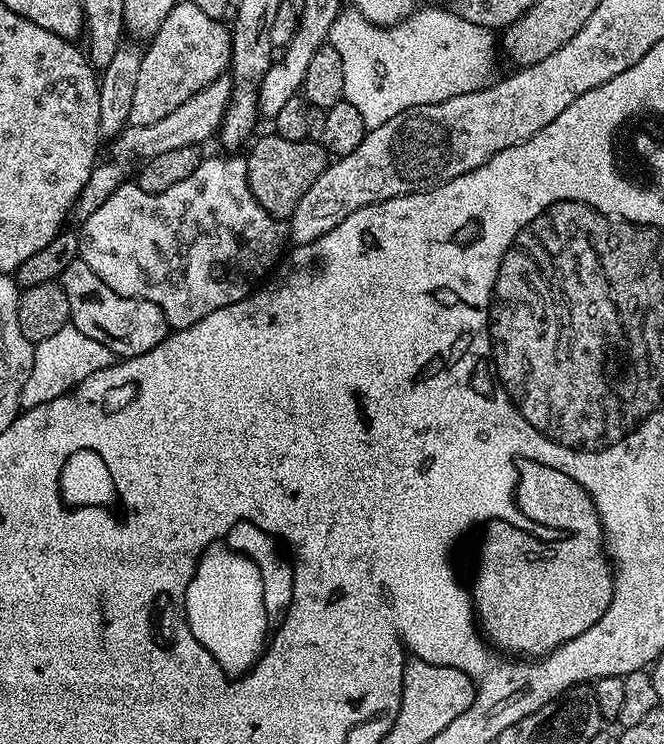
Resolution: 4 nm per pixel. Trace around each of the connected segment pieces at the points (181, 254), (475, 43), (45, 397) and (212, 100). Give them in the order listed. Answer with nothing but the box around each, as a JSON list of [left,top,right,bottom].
[[78,154,285,330],[327,6,498,129],[20,322,114,410],[111,75,232,162]]

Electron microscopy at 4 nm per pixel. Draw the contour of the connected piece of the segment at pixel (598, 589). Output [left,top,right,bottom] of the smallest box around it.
[470,459,614,658]

